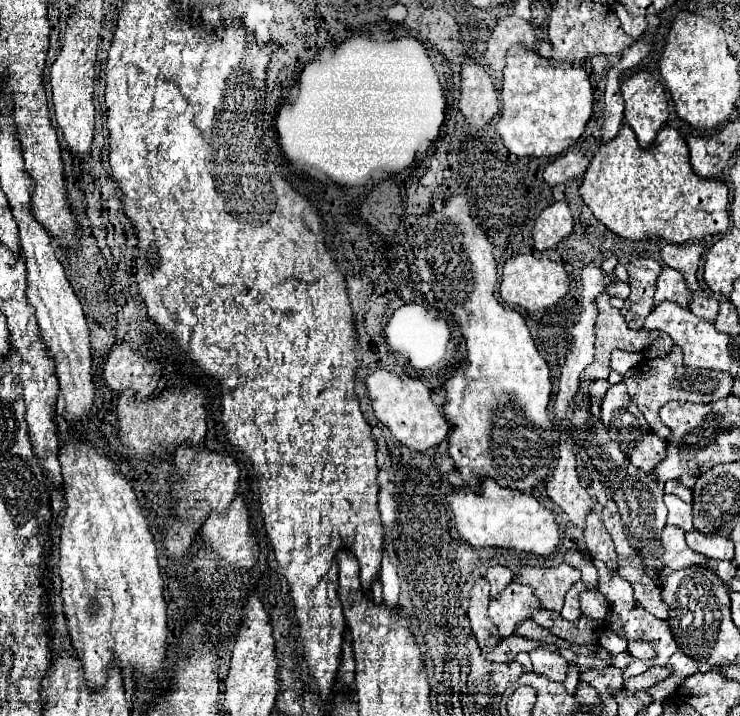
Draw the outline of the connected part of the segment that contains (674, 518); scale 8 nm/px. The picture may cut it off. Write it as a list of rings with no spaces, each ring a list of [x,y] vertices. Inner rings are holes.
[[[665,495],[664,502],[668,508],[667,523],[678,526],[684,532],[694,530],[693,508],[675,495]]]

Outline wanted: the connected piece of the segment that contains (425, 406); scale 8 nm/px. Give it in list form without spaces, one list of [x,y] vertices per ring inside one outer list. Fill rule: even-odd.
[[[376,370],[366,378],[368,396],[376,418],[386,424],[392,436],[406,448],[416,452],[426,452],[438,446],[450,432],[450,424],[440,414],[440,408],[430,398],[430,388],[418,378],[398,378],[386,370]]]

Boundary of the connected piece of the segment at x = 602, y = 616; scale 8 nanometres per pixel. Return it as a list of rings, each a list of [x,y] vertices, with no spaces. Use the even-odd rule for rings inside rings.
[[[586,590],[580,594],[580,604],[582,604],[582,614],[586,614],[592,620],[604,622],[608,614],[608,602],[598,590]]]

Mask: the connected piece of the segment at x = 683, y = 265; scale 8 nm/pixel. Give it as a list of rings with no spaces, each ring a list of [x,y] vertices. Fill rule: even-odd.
[[[692,242],[692,244],[666,244],[662,248],[662,260],[666,266],[678,270],[684,280],[686,286],[694,292],[698,288],[696,282],[696,270],[700,264],[700,256],[702,256],[702,244],[700,242]]]

